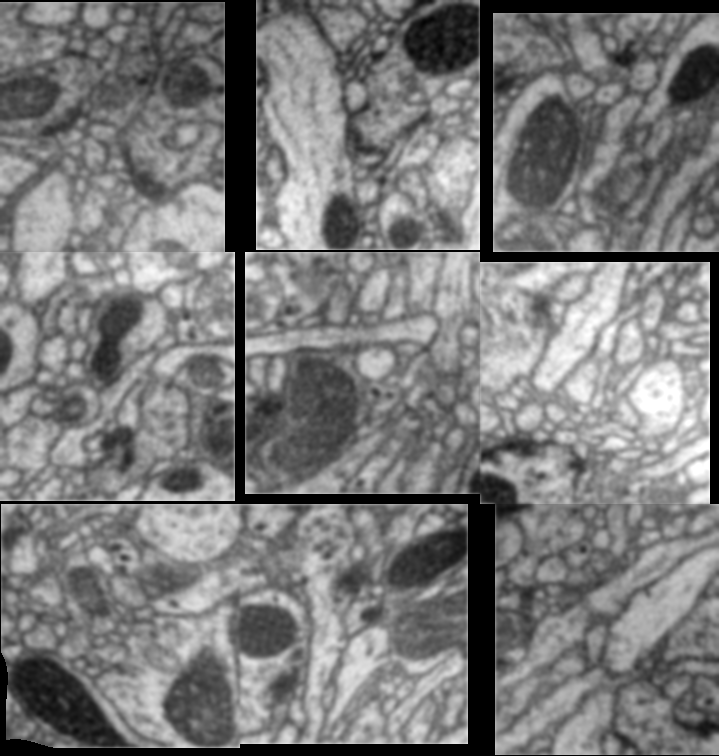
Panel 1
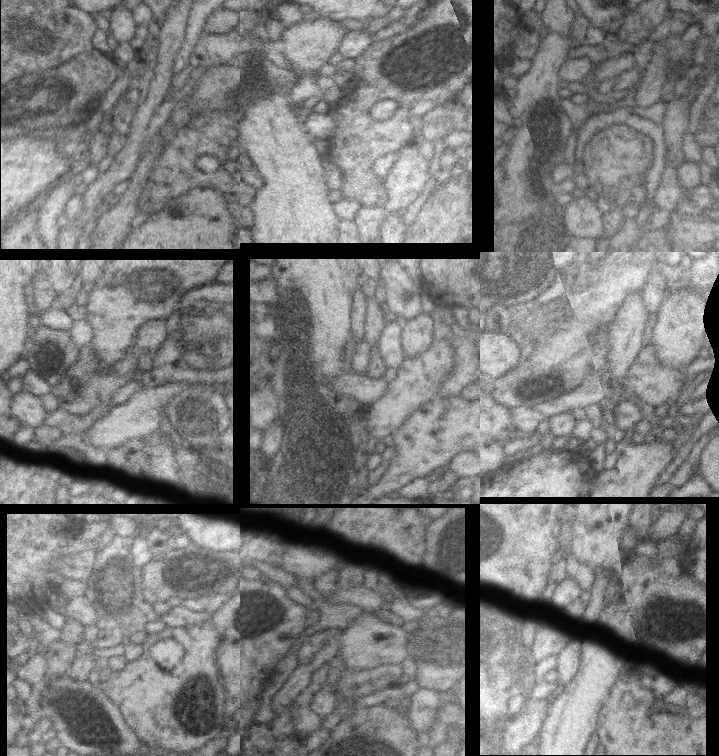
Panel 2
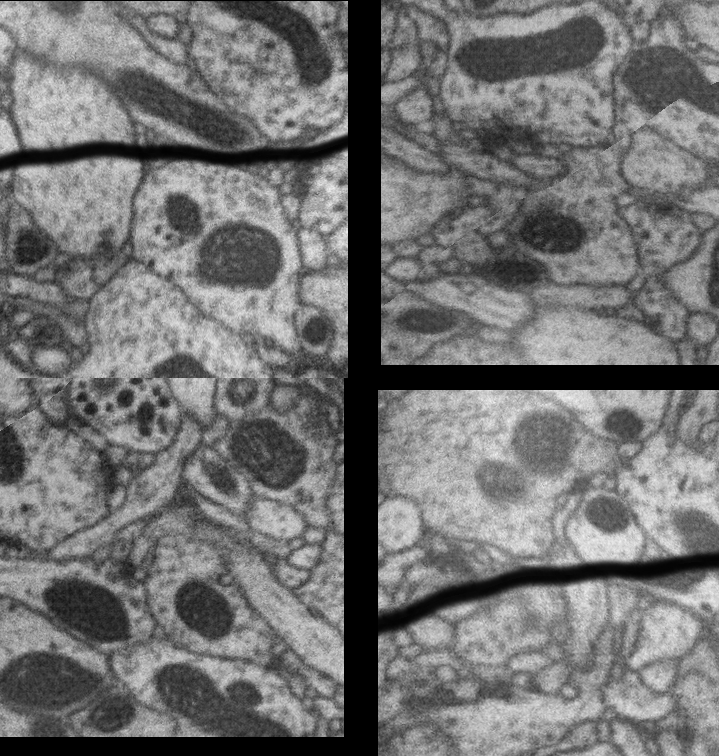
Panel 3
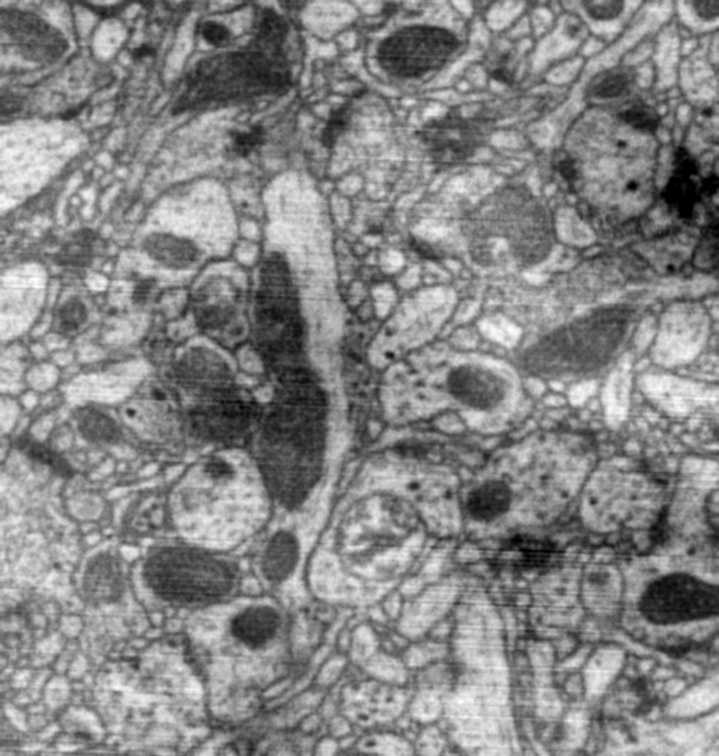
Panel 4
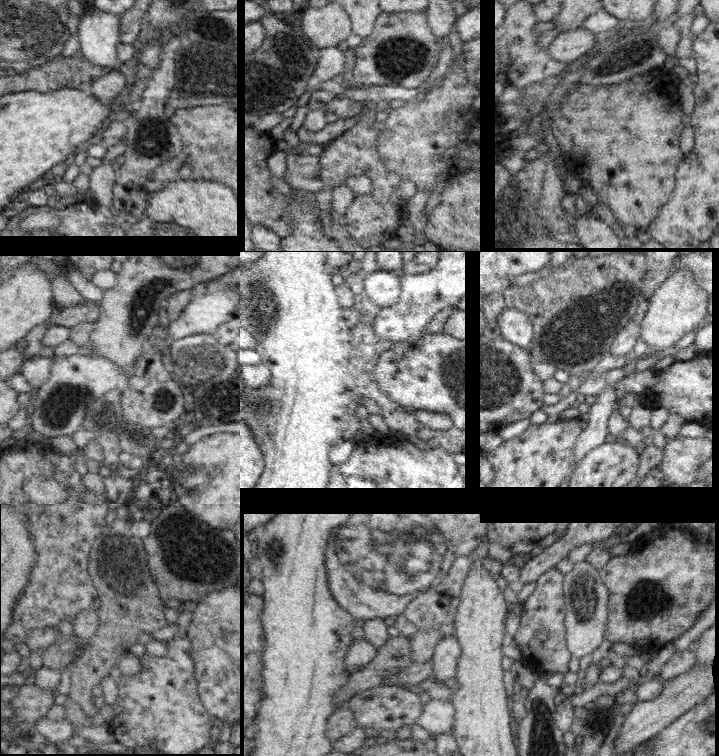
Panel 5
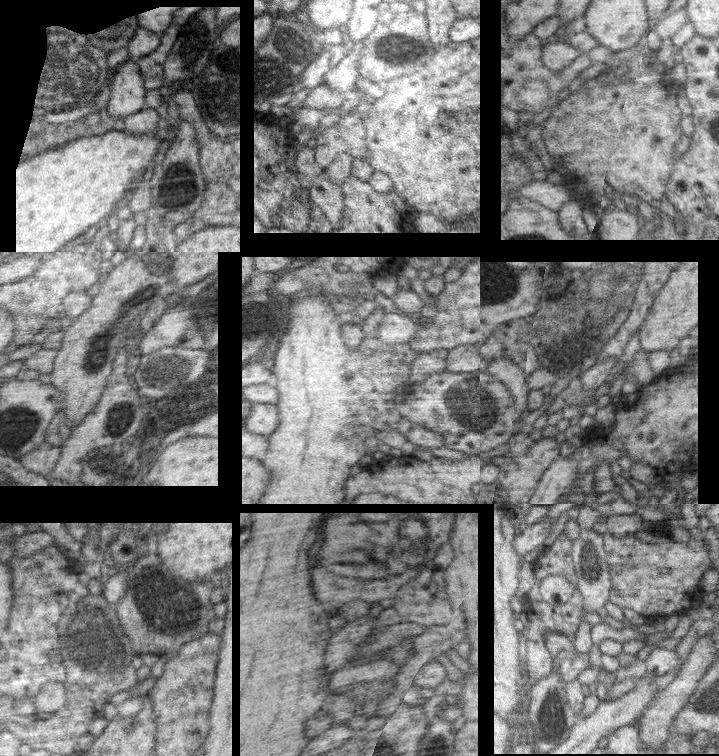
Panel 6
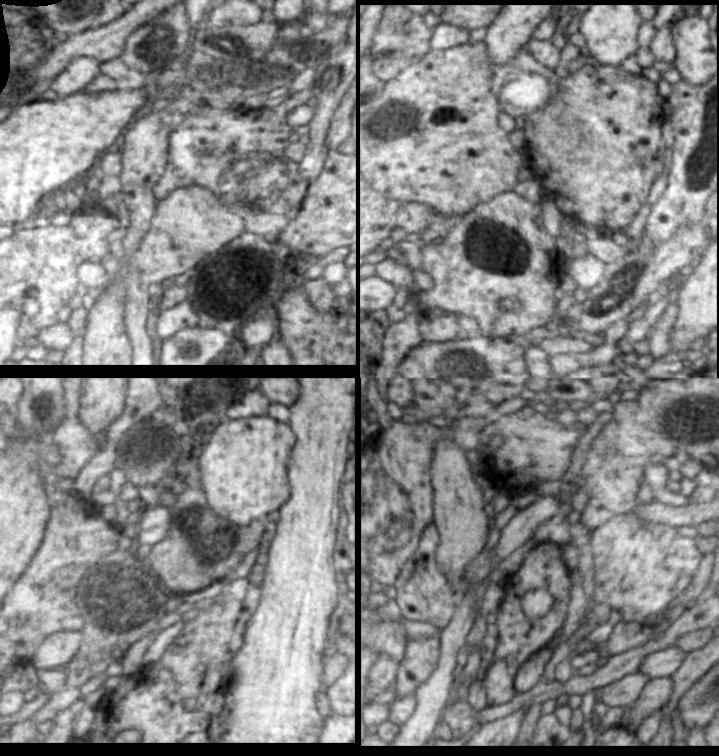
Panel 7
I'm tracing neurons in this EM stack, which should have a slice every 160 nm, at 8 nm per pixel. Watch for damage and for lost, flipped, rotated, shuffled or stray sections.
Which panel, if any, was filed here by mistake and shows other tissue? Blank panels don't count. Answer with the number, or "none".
3

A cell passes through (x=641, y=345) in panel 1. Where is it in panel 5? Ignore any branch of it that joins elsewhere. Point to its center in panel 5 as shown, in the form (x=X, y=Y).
(x=594, y=436)

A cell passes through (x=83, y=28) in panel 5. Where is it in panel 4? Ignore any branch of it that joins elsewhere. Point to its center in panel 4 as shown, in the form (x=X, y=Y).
(x=108, y=41)

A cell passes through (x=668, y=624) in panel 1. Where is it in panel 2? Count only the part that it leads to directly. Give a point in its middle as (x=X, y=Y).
(x=572, y=722)

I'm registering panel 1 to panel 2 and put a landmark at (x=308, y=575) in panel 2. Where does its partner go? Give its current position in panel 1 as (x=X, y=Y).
(x=306, y=583)

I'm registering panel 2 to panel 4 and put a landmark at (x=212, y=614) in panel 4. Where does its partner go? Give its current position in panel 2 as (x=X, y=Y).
(x=222, y=608)

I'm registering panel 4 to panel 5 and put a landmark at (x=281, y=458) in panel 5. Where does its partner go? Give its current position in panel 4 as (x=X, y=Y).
(x=299, y=490)

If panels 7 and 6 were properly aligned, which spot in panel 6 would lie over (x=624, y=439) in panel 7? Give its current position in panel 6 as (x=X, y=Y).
(x=581, y=459)

